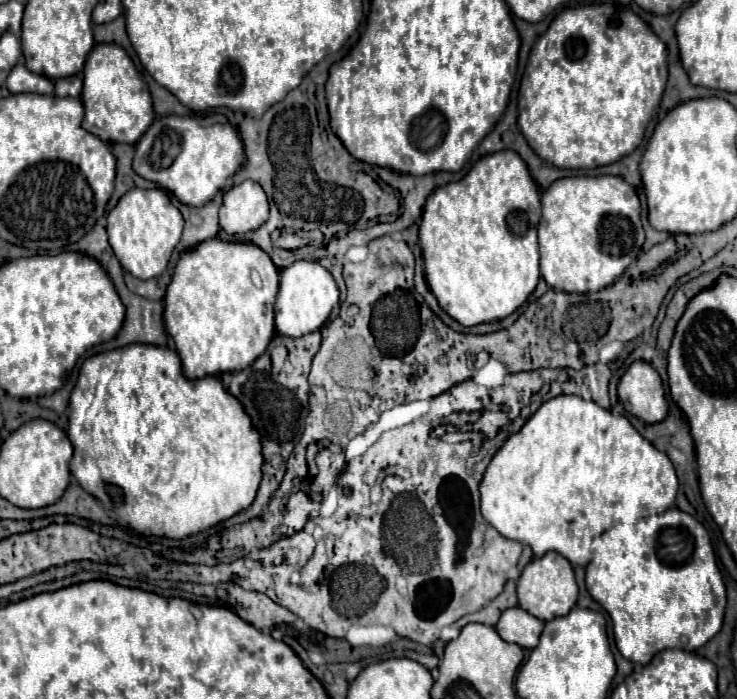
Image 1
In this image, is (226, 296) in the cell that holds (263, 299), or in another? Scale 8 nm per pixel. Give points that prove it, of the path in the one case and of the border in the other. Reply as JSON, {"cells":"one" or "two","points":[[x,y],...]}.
{"cells":"one","points":[[245,300]]}

